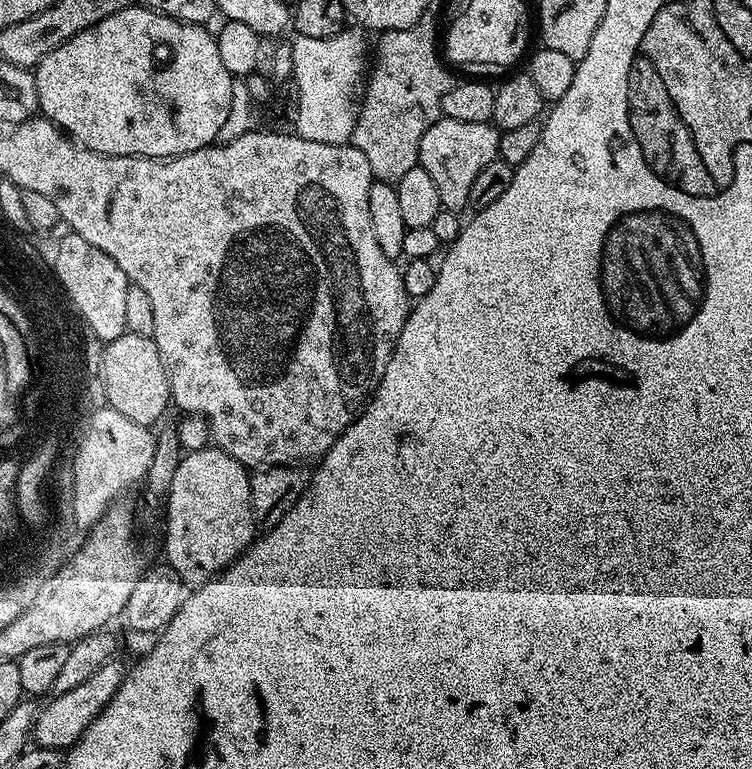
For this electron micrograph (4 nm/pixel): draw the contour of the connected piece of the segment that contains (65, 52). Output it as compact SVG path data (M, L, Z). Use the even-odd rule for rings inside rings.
M133 6L118 10L118 14L110 14L102 18L94 26L82 30L71 36L66 42L62 42L50 54L41 58L40 63L34 69L36 89L38 90L38 102L43 119L52 121L57 128L63 130L77 145L89 148L98 154L110 154L111 156L154 156L167 158L190 154L194 150L202 150L209 147L215 141L218 130L226 123L226 114L230 114L232 105L232 85L234 78L226 66L222 66L222 57L218 54L218 42L215 35L209 32L203 24L187 24L181 20L175 20L156 12L153 8Z

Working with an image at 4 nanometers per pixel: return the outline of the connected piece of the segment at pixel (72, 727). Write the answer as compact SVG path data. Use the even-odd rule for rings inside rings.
M120 658L107 660L82 686L74 686L74 690L55 693L47 701L48 705L41 707L36 713L36 723L32 725L31 739L42 748L59 748L67 750L73 748L82 738L82 734L95 720L100 717L102 710L114 698L114 694L122 686L126 675L126 665ZM52 700L52 701L51 701Z

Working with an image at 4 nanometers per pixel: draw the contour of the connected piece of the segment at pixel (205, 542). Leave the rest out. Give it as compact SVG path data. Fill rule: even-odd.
M209 446L181 455L166 497L168 517L164 520L163 559L182 578L185 586L199 586L213 580L247 550L254 539L250 506L250 472L221 448Z

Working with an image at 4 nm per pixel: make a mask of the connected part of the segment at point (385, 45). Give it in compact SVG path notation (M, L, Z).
M426 14L422 18L418 18L418 22L414 22L414 26L410 26L406 30L394 30L393 32L379 33L377 44L374 44L374 59L370 64L370 71L366 77L366 87L364 89L364 101L360 104L360 113L358 114L358 122L354 126L354 134L350 141L353 148L362 150L364 160L370 162L370 170L376 180L387 180L395 182L402 178L402 174L406 174L406 170L417 167L420 163L420 143L422 142L422 134L426 134L426 130L430 130L430 126L434 126L434 122L441 119L442 98L452 88L454 77L451 76L449 65L442 59L441 49L438 47L438 36L436 40L436 20L432 14Z

